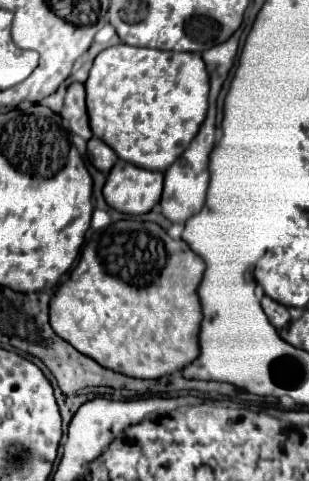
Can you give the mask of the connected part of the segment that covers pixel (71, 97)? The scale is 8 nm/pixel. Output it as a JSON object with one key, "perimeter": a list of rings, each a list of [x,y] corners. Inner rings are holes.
{"perimeter":[[[72,83],[66,91],[66,99],[64,99],[64,113],[62,117],[68,121],[68,127],[72,131],[76,131],[80,137],[84,137],[86,141],[92,137],[90,125],[88,125],[88,113],[86,113],[86,93],[84,93],[84,85],[82,83]]]}

